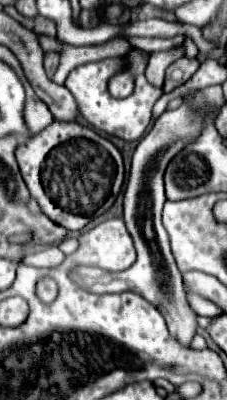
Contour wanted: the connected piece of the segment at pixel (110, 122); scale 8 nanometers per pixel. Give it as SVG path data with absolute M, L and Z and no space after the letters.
M103 59L103 61L97 61L97 63L79 65L69 73L69 77L65 81L65 87L75 97L75 103L81 109L81 117L91 127L95 127L99 131L105 131L109 135L115 135L123 141L137 141L137 139L143 137L143 133L145 133L145 129L151 121L153 105L163 95L163 91L149 85L145 75L139 75L135 79L135 91L129 97L125 97L125 99L111 97L109 91L107 91L107 83L119 69L123 69L123 65L125 65L123 59Z

